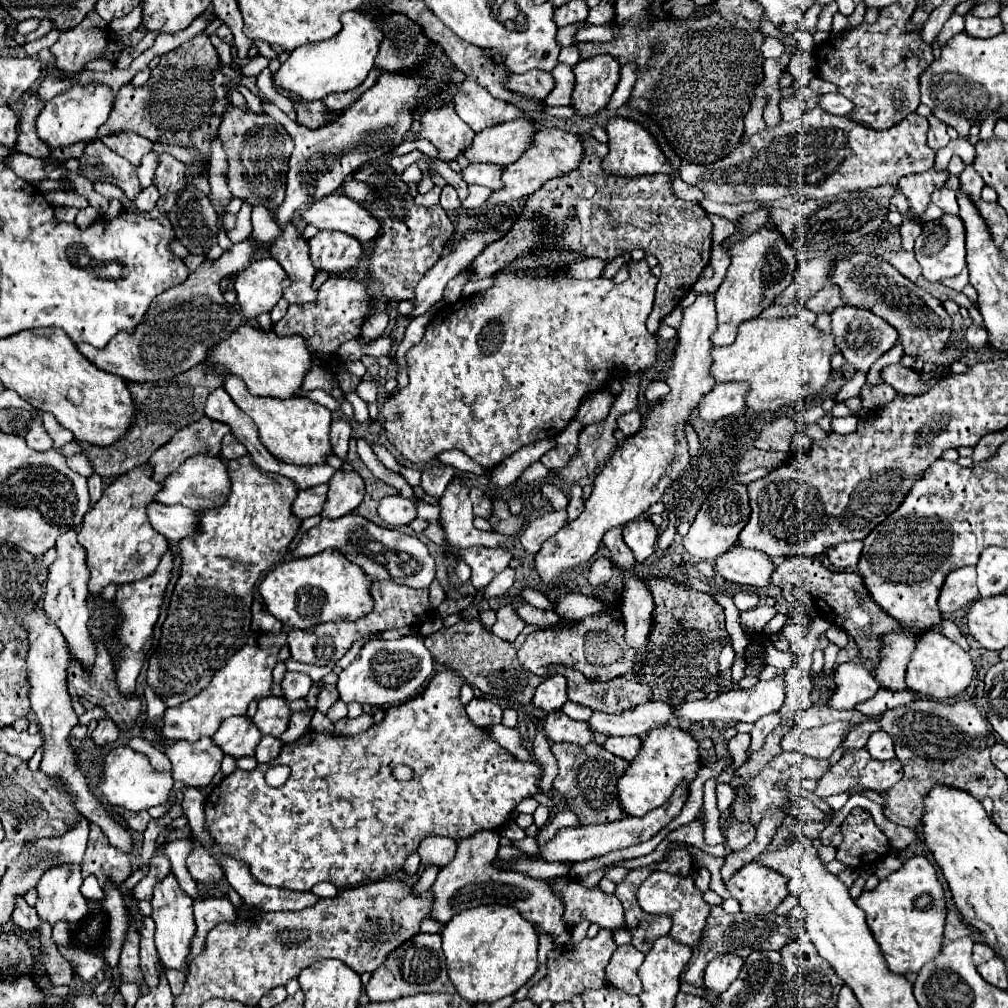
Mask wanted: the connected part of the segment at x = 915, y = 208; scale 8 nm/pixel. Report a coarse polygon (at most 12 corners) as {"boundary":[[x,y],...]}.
{"boundary":[[929,169],[899,181],[911,213],[925,213],[931,193],[941,189],[949,171]]}

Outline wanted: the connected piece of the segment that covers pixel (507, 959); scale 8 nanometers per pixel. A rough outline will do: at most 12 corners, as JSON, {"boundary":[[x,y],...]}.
{"boundary":[[479,905],[443,929],[447,973],[469,1003],[517,993],[539,933]]}

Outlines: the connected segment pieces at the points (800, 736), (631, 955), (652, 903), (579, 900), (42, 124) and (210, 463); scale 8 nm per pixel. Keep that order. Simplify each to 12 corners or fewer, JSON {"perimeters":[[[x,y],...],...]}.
{"perimeters":[[[845,721],[799,729],[783,739],[783,751],[807,757],[831,757]],[[619,947],[605,969],[609,983],[639,995],[637,977],[645,955]],[[651,873],[639,887],[647,913],[673,917],[671,937],[695,947],[711,905],[693,877]],[[553,879],[565,903],[565,923],[581,917],[623,929],[625,915],[615,895],[587,891],[579,879]],[[105,83],[73,85],[45,103],[37,133],[49,147],[89,141],[109,119]],[[189,457],[157,501],[201,513],[229,497],[219,457]]]}

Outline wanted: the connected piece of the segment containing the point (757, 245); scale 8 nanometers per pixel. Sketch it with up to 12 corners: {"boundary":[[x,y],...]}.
{"boundary":[[769,227],[727,239],[713,345],[773,305],[795,251]]}

